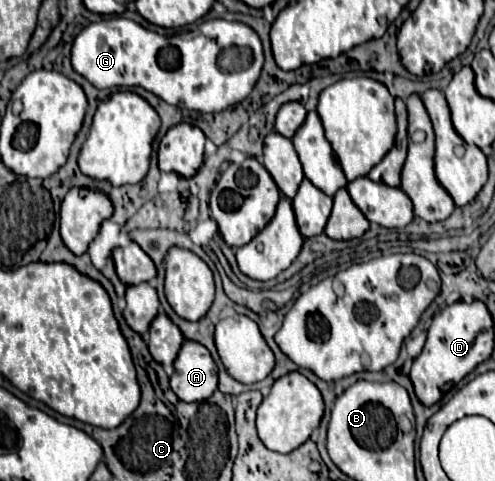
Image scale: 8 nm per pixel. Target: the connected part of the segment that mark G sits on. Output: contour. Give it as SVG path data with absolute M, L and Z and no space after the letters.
M115 16L85 26L71 46L73 70L95 88L141 86L167 104L197 110L221 112L249 96L261 68L263 46L253 28L223 18L205 20L199 30L163 36L137 22Z

